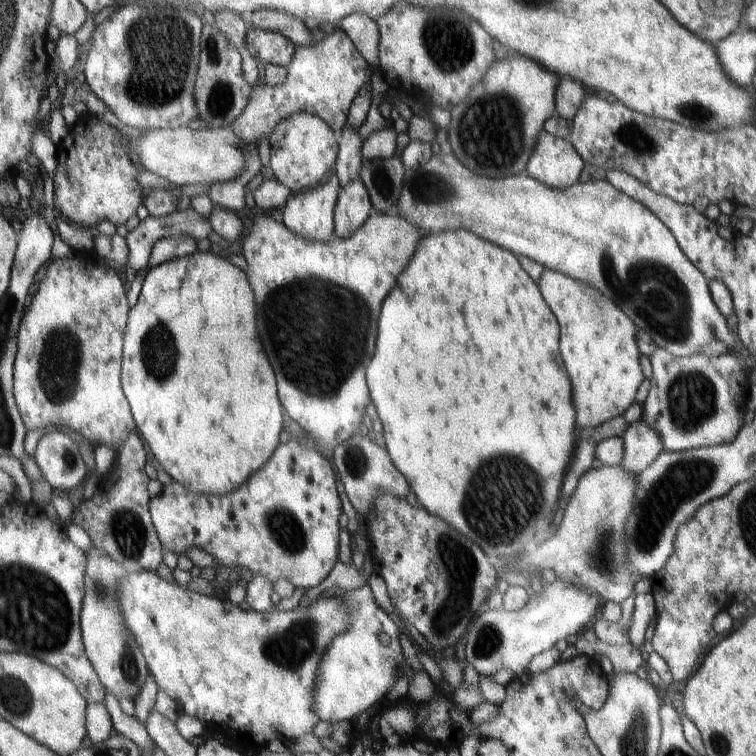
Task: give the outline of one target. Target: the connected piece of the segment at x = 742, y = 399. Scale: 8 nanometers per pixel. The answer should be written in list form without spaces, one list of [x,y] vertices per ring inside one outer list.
[[[662,348],[650,354],[654,372],[641,420],[658,435],[664,451],[680,453],[732,443],[743,428],[750,382],[732,353],[711,358],[693,355],[675,358]]]

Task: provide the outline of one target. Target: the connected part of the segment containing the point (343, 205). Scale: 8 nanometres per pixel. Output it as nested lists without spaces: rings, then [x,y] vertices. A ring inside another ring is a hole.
[[[360,178],[342,187],[333,213],[334,235],[347,238],[356,233],[368,221],[372,206]]]

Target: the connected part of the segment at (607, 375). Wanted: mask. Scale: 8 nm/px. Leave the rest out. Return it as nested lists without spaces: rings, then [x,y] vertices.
[[[545,269],[537,286],[559,325],[560,352],[571,382],[575,424],[579,429],[592,430],[610,419],[622,416],[635,402],[639,386],[645,380],[639,363],[641,353],[635,338],[638,328],[610,299],[560,272]]]

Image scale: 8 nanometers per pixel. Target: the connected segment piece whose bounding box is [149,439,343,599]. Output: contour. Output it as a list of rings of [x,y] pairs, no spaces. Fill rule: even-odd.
[[[293,439],[288,444],[280,444],[261,470],[253,473],[236,491],[220,498],[185,490],[156,460],[150,464],[156,468],[158,482],[162,485],[162,494],[150,500],[149,514],[163,551],[185,555],[190,548],[199,548],[216,558],[219,568],[216,568],[216,579],[212,583],[221,583],[224,588],[214,597],[227,598],[226,588],[234,584],[233,578],[240,580],[237,574],[240,568],[249,569],[253,576],[268,577],[272,582],[286,578],[295,588],[311,589],[320,585],[338,562],[339,518],[343,507],[336,472],[322,453],[303,446],[299,441]]]

